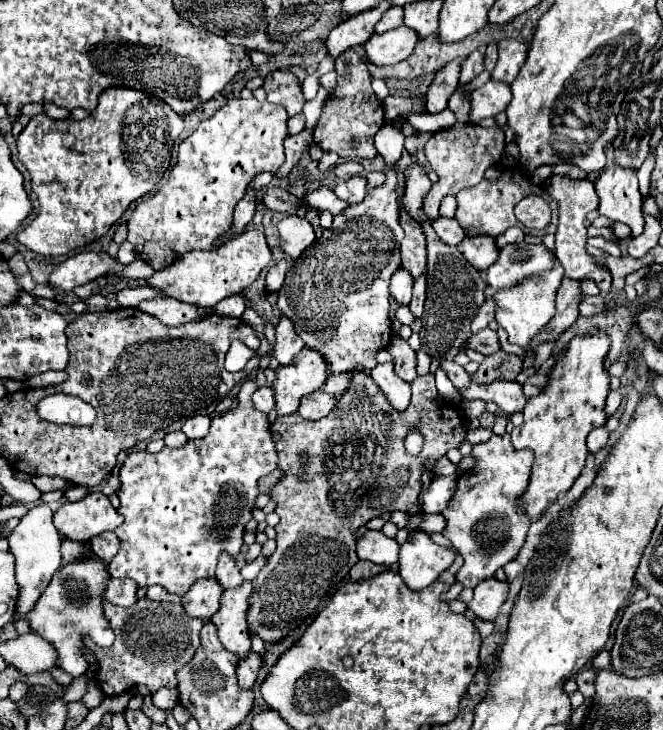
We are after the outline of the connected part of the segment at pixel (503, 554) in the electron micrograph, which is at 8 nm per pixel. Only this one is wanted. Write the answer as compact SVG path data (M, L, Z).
M494 434L488 442L476 444L472 456L476 458L476 466L458 478L456 494L452 496L450 506L442 512L446 518L442 534L464 558L464 566L456 574L456 580L464 588L476 588L482 580L492 578L506 562L514 560L530 528L528 516L516 508L516 500L528 486L534 458L532 452L514 450L510 434Z

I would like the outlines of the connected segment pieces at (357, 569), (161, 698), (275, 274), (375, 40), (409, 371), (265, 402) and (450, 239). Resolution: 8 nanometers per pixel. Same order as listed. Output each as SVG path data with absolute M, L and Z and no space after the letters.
M360 560L360 562L356 562L356 564L352 566L350 578L352 578L352 580L370 578L370 576L376 576L376 574L380 574L380 572L384 572L384 570L388 570L388 566L376 566L376 564L372 564L372 562Z
M164 688L164 690L160 690L160 692L156 692L156 694L152 694L152 702L154 702L154 706L158 706L158 708L166 708L166 710L172 710L176 704L178 704L178 692L176 692L176 688Z
M278 260L276 264L272 264L270 266L270 270L268 270L268 276L266 276L266 292L278 292L280 290L280 286L282 286L282 282L284 282L284 274L286 274L286 270L288 270L288 260Z
M398 26L396 30L388 30L384 34L372 34L362 48L372 64L384 66L398 64L400 60L408 58L418 40L420 38L416 38L416 32L406 30L406 26Z
M392 336L392 342L386 348L392 358L394 358L394 370L396 374L406 380L412 382L416 378L416 352L408 346L408 342L400 336Z
M270 386L258 388L258 390L254 392L254 396L252 396L252 402L254 402L254 406L256 406L258 410L262 410L262 412L270 412L270 410L274 410L274 406L276 406L274 390L272 390Z
M438 218L432 222L432 228L436 230L438 238L448 244L448 246L458 246L464 240L464 230L460 228L460 224L456 220L448 220L448 218Z

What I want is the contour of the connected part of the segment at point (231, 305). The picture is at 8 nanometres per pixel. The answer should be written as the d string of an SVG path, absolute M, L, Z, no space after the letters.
M236 294L236 296L230 296L226 298L224 302L220 302L218 306L214 306L216 314L222 314L222 316L234 316L234 318L240 318L242 312L246 308L246 302L244 302L244 296L242 294Z

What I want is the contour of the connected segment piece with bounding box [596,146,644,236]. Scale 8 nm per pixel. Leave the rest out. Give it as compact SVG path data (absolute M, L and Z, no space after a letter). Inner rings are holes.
M614 148L606 150L608 164L596 182L596 192L600 198L600 216L614 222L624 222L630 226L632 236L640 236L644 230L642 216L642 194L638 190L638 178L634 170L620 168L614 164Z

